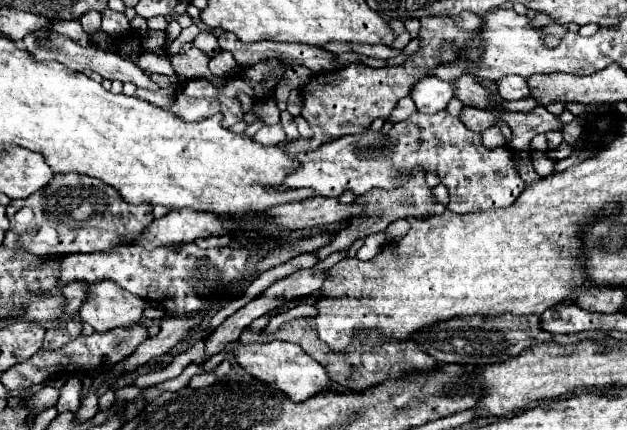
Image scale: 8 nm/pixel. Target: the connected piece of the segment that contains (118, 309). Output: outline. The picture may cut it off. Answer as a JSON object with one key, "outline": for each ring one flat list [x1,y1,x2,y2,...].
{"outline":[[100,281,90,285,88,301,80,307,80,319,98,333,124,325,150,327,152,321,144,317,144,309,146,301,142,297,126,293,114,281]]}

